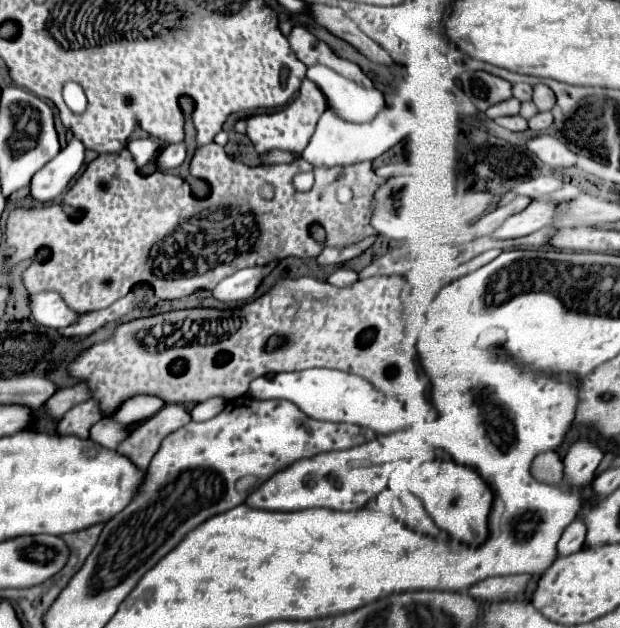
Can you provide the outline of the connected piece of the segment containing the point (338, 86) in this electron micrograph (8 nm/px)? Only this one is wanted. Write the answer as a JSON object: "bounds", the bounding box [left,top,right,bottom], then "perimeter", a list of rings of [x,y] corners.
{"bounds":[306,65,386,123],"perimeter":[[[324,65],[309,67],[306,77],[320,85],[328,107],[332,107],[344,121],[368,123],[386,107],[384,95],[378,89],[366,89]]]}

